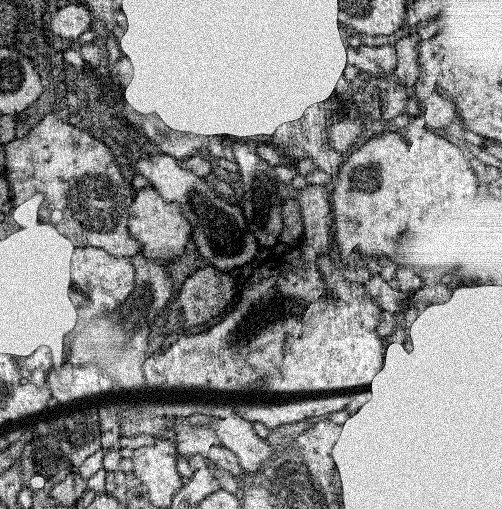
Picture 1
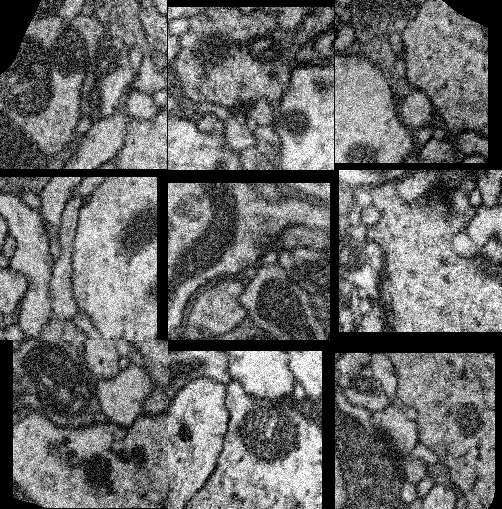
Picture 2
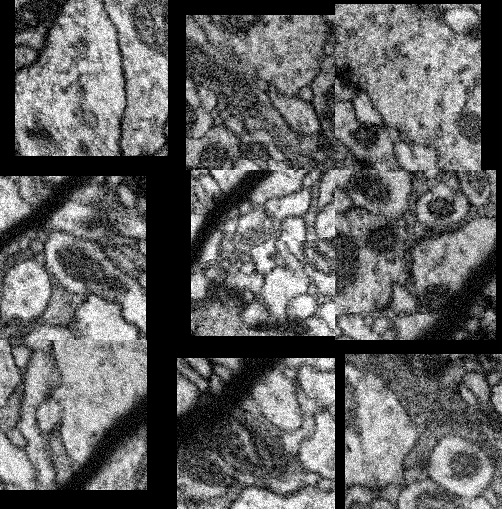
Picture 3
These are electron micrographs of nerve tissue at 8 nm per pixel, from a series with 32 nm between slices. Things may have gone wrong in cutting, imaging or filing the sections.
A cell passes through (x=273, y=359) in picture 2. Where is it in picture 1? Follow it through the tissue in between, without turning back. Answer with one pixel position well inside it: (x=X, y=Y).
(x=161, y=231)

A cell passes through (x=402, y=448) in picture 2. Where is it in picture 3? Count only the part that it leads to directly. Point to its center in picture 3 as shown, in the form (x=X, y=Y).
(x=419, y=163)

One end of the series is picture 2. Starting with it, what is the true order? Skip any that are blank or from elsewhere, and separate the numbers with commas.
2, 1, 3

